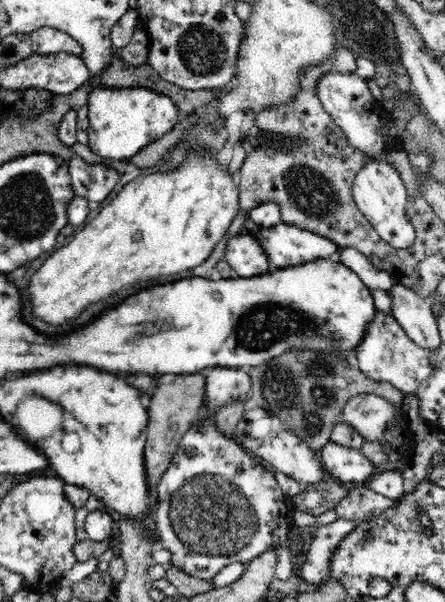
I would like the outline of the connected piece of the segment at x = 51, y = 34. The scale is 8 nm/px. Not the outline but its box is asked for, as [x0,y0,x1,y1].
[30,27,82,55]

